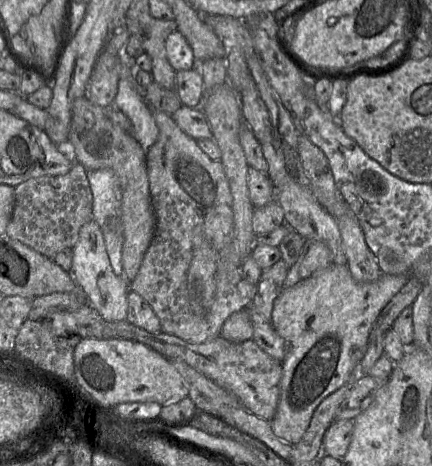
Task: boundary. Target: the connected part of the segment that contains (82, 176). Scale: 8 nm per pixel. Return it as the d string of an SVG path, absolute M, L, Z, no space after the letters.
M74 163L67 174L40 176L17 185L14 188L13 211L5 234L49 258L64 249L71 249L77 241L81 227L93 220L93 198L86 172L81 164Z

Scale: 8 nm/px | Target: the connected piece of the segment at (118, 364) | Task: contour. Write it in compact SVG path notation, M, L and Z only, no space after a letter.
M81 338L74 350L74 372L80 390L105 408L113 408L126 402L156 402L163 406L189 397L187 384L171 361L132 340Z

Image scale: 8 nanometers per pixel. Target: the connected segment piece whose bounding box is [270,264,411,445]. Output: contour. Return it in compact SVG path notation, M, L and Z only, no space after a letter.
M330 264L282 290L271 315L273 329L287 344L287 353L281 361L278 405L270 420L278 438L294 445L302 439L319 404L346 384L358 367L377 317L410 277L410 274L382 274L372 282L357 282L347 265Z

